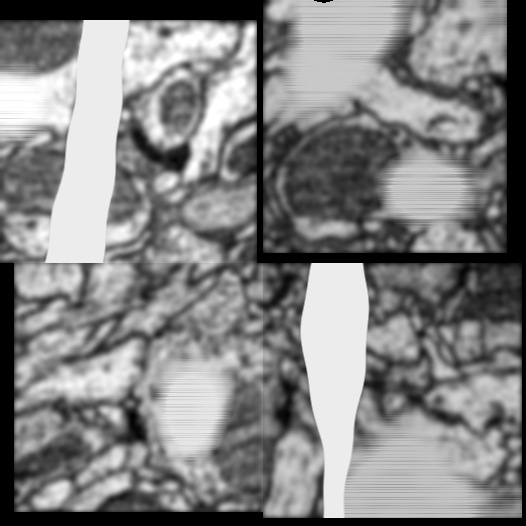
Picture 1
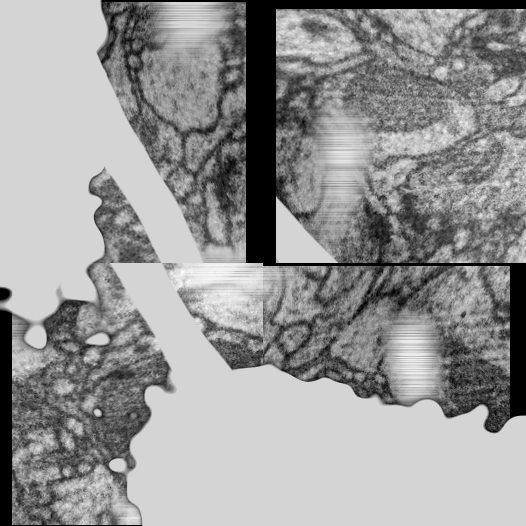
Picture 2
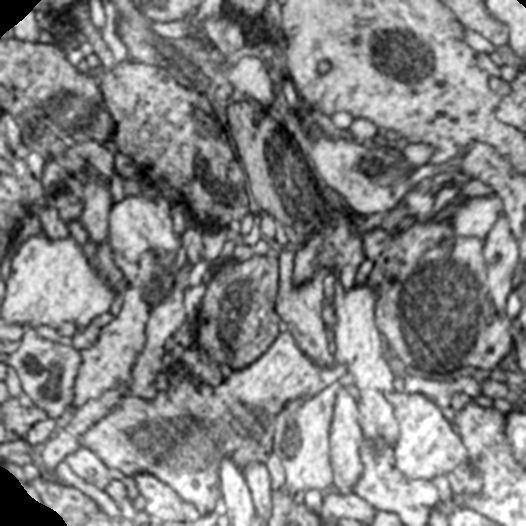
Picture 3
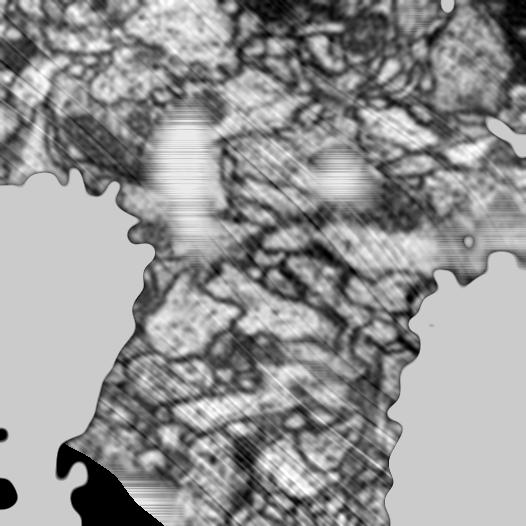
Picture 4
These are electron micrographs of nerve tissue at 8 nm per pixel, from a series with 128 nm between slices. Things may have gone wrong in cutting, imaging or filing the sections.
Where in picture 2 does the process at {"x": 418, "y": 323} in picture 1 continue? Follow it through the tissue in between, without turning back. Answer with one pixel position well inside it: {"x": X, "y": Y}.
{"x": 461, "y": 238}

